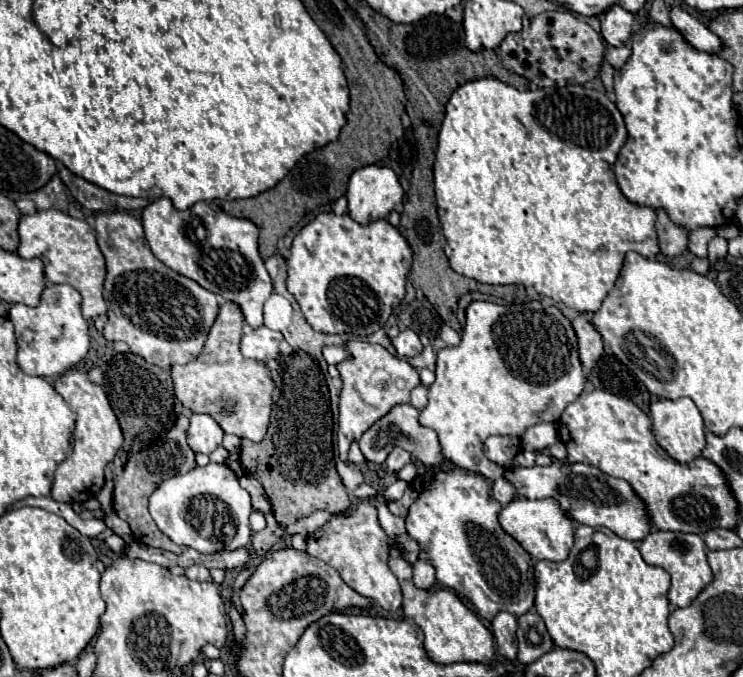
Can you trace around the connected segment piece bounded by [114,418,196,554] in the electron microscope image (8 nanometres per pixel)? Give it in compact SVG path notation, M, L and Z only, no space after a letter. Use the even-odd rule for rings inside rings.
M182 418L182 426L174 426L152 446L144 448L138 454L132 454L124 466L124 472L114 478L114 510L122 520L130 524L134 538L146 546L170 550L174 554L182 554L182 548L176 546L164 532L160 532L156 522L152 522L152 516L148 514L148 498L162 480L174 474L184 474L196 466L194 452L186 444L186 428L188 428L188 418Z

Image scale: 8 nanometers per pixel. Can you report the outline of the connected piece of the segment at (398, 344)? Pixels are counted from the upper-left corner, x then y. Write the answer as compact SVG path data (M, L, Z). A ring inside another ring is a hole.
M402 330L396 338L392 338L392 344L398 352L400 358L406 358L406 356L416 356L422 352L422 346L420 346L420 338L416 332L412 330Z

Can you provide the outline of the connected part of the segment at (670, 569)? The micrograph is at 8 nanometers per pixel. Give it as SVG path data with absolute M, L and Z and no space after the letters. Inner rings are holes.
M652 528L650 534L640 540L638 544L640 548L640 554L642 558L648 562L648 564L654 564L654 566L660 566L664 568L670 576L672 576L672 586L670 586L670 592L668 592L668 600L674 608L682 608L682 606L688 606L692 604L698 594L712 582L714 574L712 574L712 568L708 566L708 560L706 560L706 542L700 534L688 534L688 532L662 532L658 528Z

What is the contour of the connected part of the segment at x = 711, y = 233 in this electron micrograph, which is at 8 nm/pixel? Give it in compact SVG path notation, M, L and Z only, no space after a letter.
M702 226L700 230L692 230L690 232L690 244L688 250L694 252L696 256L706 256L706 246L708 242L716 236L716 230L710 226Z

